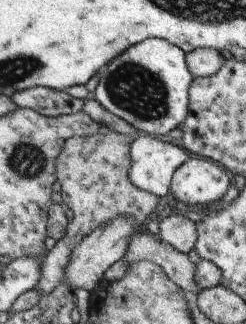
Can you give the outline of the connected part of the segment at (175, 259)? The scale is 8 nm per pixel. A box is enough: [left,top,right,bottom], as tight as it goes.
[124,230,204,296]

